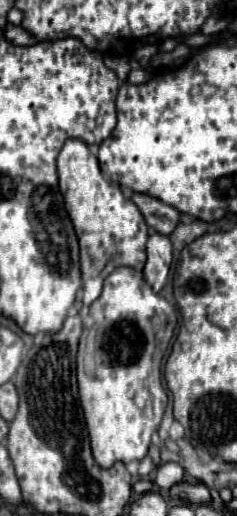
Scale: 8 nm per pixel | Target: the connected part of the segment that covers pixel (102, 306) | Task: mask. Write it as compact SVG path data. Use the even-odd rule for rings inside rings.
M117 267L105 279L99 299L91 303L89 313L83 317L83 335L77 353L77 383L93 457L101 467L109 467L115 461L129 463L147 455L151 435L157 431L167 407L167 393L161 385L161 361L176 324L173 287L168 285L162 293L153 293L145 283L143 273L131 267Z

